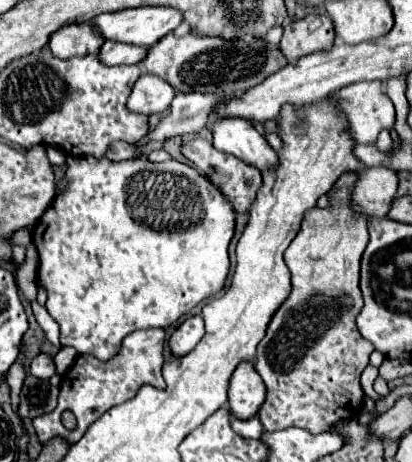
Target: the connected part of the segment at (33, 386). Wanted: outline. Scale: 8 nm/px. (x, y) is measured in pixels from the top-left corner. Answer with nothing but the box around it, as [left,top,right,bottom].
[19,376,59,418]

